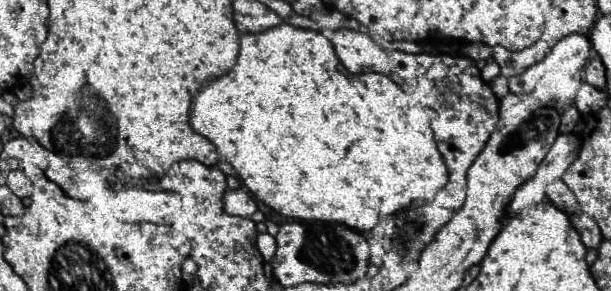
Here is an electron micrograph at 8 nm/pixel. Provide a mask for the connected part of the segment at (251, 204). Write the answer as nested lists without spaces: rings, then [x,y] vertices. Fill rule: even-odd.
[[[225,189],[223,193],[223,211],[235,217],[251,217],[257,211],[253,197],[243,189]]]

